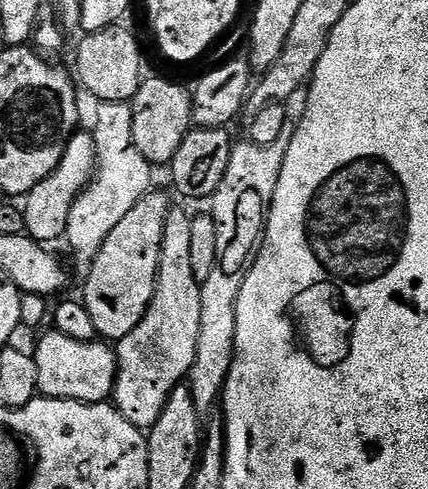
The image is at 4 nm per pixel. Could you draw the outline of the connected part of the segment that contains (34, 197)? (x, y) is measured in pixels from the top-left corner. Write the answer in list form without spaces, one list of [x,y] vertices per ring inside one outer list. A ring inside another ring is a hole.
[[[79,130],[71,135],[66,143],[64,153],[60,157],[60,163],[40,185],[32,188],[24,197],[24,210],[26,212],[26,234],[36,242],[43,245],[54,245],[66,234],[68,225],[68,213],[72,213],[72,205],[76,197],[83,191],[94,175],[96,161],[96,149],[94,148],[94,136],[89,130]]]

